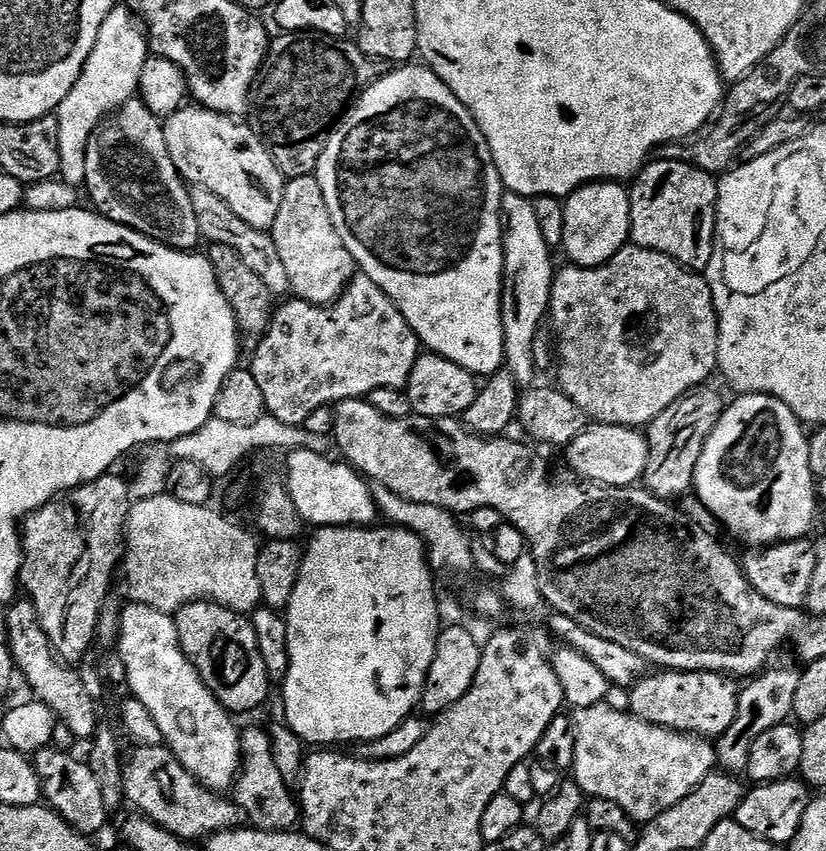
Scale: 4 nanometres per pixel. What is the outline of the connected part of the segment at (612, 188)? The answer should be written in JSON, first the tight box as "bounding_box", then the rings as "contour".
{"bounding_box":[562,182,632,268],"contour":[[[620,182],[586,184],[564,200],[566,210],[566,234],[562,252],[569,256],[578,268],[596,268],[606,263],[618,250],[622,250],[632,234],[629,189]]]}

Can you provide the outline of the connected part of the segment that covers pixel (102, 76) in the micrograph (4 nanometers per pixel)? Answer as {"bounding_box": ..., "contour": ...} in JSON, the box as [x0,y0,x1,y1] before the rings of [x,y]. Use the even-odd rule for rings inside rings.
{"bounding_box":[54,6,149,186],"contour":[[[117,6],[106,22],[102,22],[98,42],[94,42],[94,50],[90,50],[90,58],[86,58],[78,82],[74,82],[70,94],[66,94],[54,113],[58,118],[59,179],[73,186],[83,185],[86,178],[86,146],[94,130],[139,93],[142,66],[146,66],[149,55],[148,37],[140,17],[128,7]]]}

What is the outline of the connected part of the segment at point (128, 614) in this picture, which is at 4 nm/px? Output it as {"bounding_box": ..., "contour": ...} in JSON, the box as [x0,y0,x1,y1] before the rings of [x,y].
{"bounding_box":[118,602,241,794],"contour":[[[128,602],[128,605],[123,605],[121,618],[120,618],[120,635],[118,637],[118,657],[125,664],[125,678],[127,680],[126,688],[133,697],[136,697],[138,702],[142,702],[146,710],[150,712],[150,717],[158,724],[159,730],[161,730],[163,743],[167,748],[172,751],[173,755],[176,756],[178,762],[183,766],[189,774],[194,777],[199,784],[204,785],[205,788],[210,792],[215,792],[217,794],[224,794],[235,785],[239,774],[240,774],[240,734],[241,729],[236,728],[236,724],[233,717],[230,715],[228,709],[224,708],[218,702],[218,698],[214,695],[211,690],[206,686],[206,682],[202,682],[202,678],[198,674],[198,670],[192,665],[190,661],[186,658],[186,654],[182,650],[180,645],[180,639],[178,638],[178,630],[176,629],[175,619],[169,613],[163,612],[162,610],[154,610],[150,606],[145,604],[138,604],[135,602]]]}

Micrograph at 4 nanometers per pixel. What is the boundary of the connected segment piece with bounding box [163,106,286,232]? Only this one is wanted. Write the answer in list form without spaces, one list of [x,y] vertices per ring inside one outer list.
[[[185,106],[163,121],[166,150],[170,150],[170,158],[185,182],[206,186],[206,190],[218,194],[242,222],[266,232],[274,226],[274,218],[278,218],[286,177],[256,131],[247,123],[240,123],[244,122],[211,112],[209,108]]]

